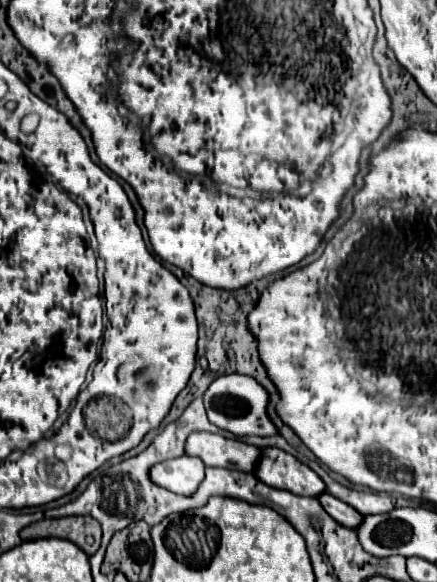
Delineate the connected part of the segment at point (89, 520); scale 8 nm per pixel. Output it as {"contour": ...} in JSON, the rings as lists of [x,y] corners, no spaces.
{"contour":[[[90,515],[86,517],[58,517],[58,519],[42,519],[32,523],[20,531],[22,541],[40,539],[40,537],[58,537],[76,543],[88,555],[94,555],[100,547],[102,529],[98,521]]]}

